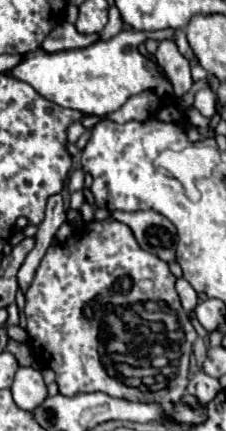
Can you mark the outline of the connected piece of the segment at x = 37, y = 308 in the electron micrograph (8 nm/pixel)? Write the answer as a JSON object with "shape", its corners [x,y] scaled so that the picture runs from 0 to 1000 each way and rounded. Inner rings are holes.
{"shape":[[[394,513],[288,564],[226,568],[111,680],[111,698],[119,777],[137,782],[146,819],[164,838],[243,861],[261,912],[323,921],[332,912],[456,907],[518,926],[712,940],[792,930],[819,916],[836,828],[872,773],[801,712],[774,643],[739,610],[633,582],[562,522],[527,513]],[[633,647],[677,657],[659,680],[615,666]]]}

